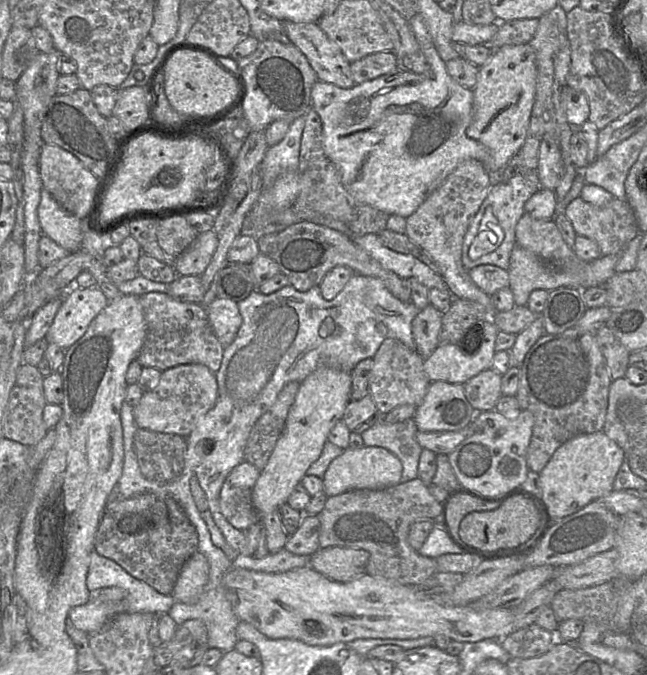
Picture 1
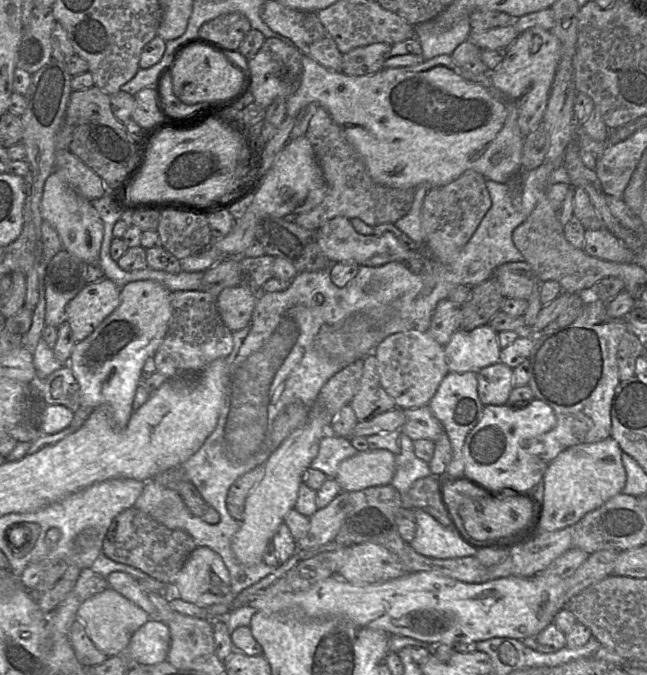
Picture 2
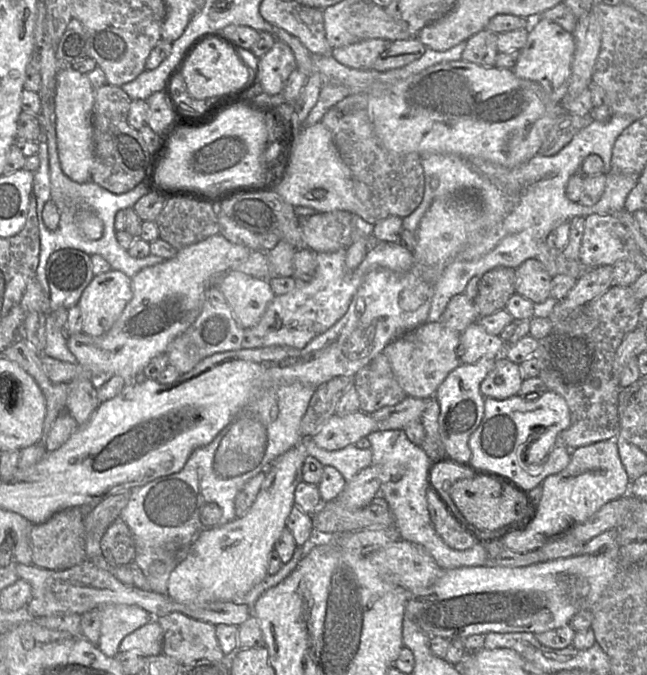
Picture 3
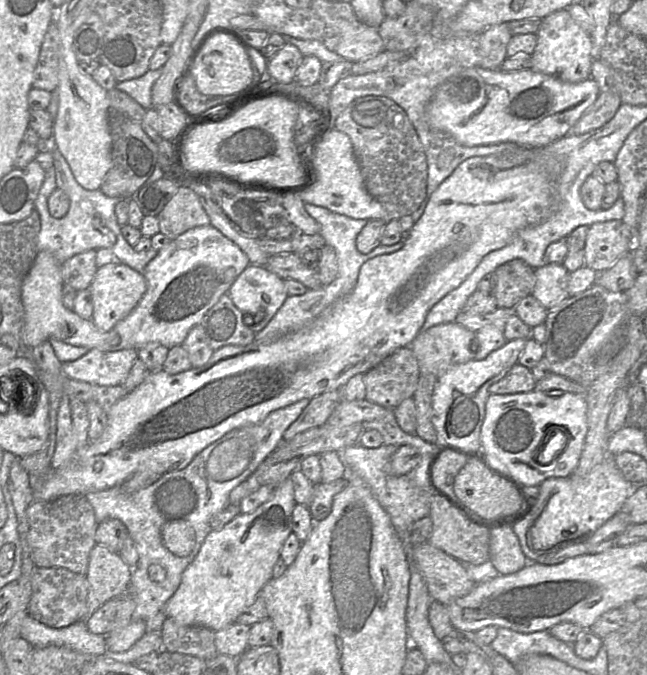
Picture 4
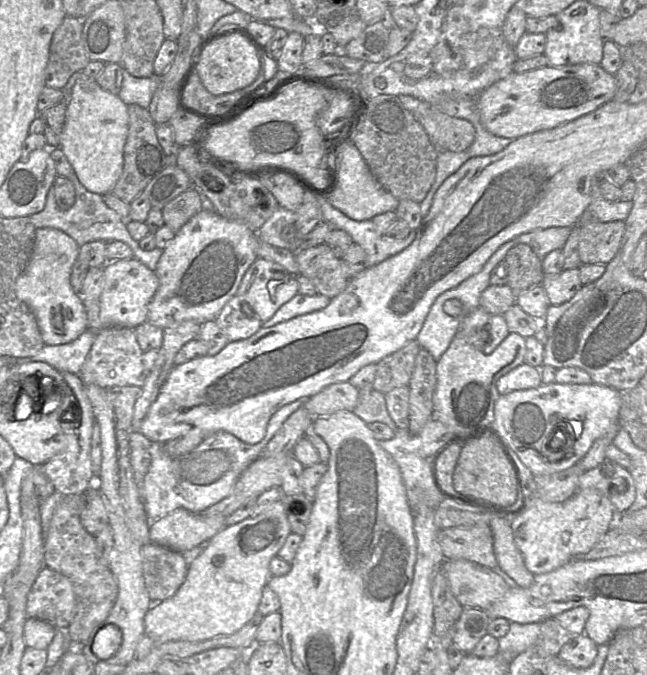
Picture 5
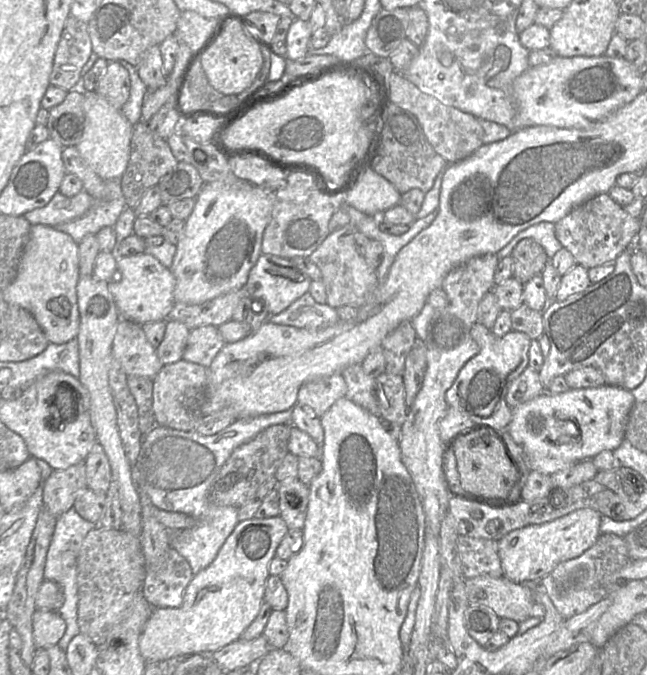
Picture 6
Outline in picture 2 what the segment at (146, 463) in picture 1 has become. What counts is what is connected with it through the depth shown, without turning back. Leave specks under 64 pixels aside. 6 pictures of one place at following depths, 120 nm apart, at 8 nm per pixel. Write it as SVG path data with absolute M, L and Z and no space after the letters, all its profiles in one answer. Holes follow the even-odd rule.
M182 466L161 472L151 480L176 491L194 516L209 524L215 524L219 521L217 511L201 497L195 486L188 479Z

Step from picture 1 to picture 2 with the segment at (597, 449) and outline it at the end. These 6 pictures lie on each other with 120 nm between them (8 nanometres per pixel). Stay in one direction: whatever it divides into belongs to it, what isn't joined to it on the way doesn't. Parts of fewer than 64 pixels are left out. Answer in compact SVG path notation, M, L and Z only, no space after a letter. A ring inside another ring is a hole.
M611 436L598 442L571 446L549 463L543 481L540 532L557 531L575 525L585 514L622 492L626 483L622 449Z

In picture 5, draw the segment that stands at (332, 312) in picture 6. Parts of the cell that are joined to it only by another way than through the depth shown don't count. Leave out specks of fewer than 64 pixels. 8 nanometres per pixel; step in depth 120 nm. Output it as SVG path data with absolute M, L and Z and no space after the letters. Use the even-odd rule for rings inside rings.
M298 293L288 302L284 303L269 320L262 322L261 327L273 327L292 318L324 309L331 300L321 294L310 296Z

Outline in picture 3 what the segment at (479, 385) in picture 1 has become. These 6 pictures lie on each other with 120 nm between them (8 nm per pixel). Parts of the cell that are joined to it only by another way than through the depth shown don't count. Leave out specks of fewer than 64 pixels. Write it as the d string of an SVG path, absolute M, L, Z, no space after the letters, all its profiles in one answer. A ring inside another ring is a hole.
M500 356L481 382L480 391L484 397L504 400L517 395L522 382L520 366Z

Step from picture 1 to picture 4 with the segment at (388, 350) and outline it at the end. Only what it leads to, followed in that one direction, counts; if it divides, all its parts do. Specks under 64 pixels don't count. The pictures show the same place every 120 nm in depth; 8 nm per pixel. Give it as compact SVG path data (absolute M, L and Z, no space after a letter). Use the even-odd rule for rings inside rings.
M456 322L442 323L419 332L409 347L412 349L420 367L420 374L428 372L440 375L447 368L474 359L478 345L473 344L476 332Z

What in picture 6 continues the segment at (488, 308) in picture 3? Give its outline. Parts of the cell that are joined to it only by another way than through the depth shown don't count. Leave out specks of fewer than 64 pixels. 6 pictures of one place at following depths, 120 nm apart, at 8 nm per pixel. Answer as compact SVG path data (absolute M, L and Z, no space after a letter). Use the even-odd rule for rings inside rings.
M532 238L522 239L511 253L513 277L526 284L534 276L541 274L550 258L545 249Z

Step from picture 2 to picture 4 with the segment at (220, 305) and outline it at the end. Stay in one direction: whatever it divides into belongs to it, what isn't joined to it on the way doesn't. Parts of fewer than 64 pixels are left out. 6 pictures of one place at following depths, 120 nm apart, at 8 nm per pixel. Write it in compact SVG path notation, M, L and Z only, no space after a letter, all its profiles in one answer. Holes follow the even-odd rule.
M249 264L243 270L233 282L227 294L243 314L247 313L253 317L254 323L250 328L255 333L261 331L268 324L289 296L283 279L268 271L265 266L256 264Z

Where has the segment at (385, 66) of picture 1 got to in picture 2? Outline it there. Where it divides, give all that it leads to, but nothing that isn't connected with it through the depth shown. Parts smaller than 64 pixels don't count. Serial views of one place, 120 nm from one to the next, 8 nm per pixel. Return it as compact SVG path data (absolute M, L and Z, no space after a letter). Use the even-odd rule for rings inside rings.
M376 43L352 49L342 57L342 72L349 76L371 75L384 69L392 45Z

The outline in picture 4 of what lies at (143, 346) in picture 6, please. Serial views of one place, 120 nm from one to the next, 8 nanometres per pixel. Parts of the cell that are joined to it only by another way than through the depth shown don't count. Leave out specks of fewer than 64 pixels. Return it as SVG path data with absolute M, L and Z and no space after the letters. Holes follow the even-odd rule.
M135 348L102 351L90 349L75 361L62 363L62 372L70 379L100 386L122 385L138 358Z

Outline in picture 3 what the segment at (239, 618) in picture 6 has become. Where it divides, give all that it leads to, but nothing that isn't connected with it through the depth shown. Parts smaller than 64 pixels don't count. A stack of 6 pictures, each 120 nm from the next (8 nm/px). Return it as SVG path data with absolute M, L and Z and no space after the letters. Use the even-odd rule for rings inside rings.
M301 442L278 456L264 471L265 480L259 494L241 517L211 528L202 529L187 548L187 556L169 575L167 596L187 605L201 605L212 602L235 602L242 600L247 593L268 575L268 560L274 544L286 526L286 520L294 504L296 486L302 480L302 467L307 452Z

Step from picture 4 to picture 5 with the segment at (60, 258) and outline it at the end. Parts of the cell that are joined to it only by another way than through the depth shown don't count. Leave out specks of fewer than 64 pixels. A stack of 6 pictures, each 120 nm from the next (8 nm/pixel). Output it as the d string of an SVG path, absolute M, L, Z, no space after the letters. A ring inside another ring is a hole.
M74 174L67 176L75 188L75 201L73 205L67 210L60 209L56 203L54 185L52 185L47 193L44 208L40 212L30 216L33 225L37 229L55 228L61 230L74 239L79 246L92 241L122 241L132 249L136 259L154 271L163 253L163 249L157 247L149 251L141 249L138 241L134 240L127 231L127 220L123 219L116 211L106 205L103 195L89 191L80 181L77 181L76 176Z

